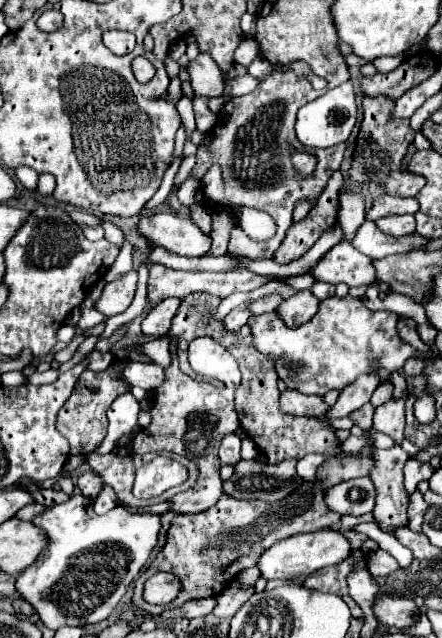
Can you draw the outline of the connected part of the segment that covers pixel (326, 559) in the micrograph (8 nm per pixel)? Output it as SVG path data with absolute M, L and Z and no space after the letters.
M319 530L319 532L307 532L307 534L293 534L271 548L267 548L257 562L259 574L265 580L287 580L287 578L297 578L297 576L309 576L321 568L333 566L343 562L351 554L349 542L341 532L335 530Z

